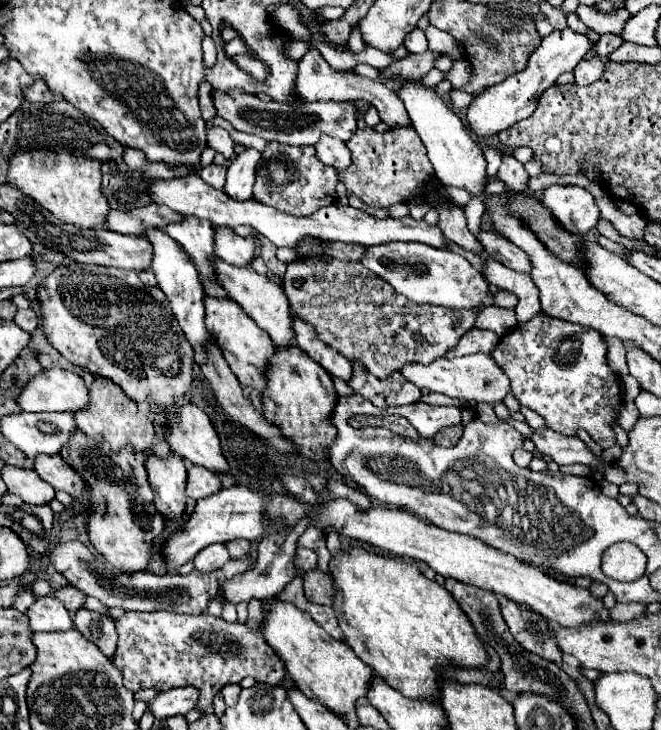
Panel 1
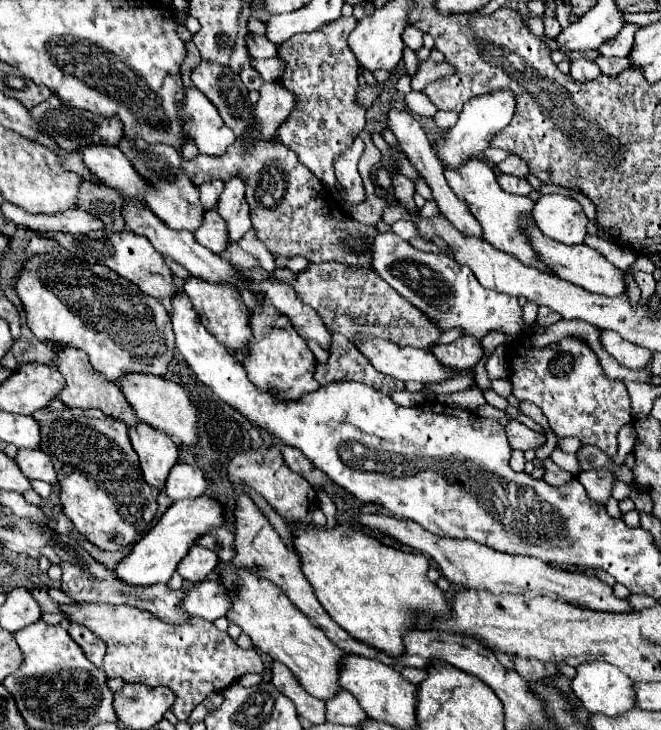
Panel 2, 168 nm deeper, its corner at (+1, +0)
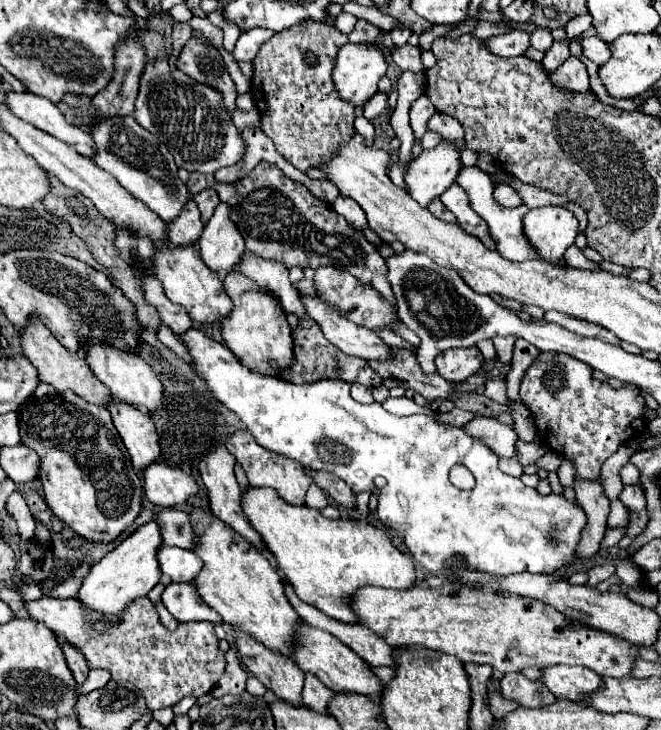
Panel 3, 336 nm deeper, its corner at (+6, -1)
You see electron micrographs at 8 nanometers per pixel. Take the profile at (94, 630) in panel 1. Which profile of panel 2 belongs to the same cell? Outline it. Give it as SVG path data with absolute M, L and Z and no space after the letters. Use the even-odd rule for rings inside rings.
M68 624L68 634L82 646L84 654L88 656L88 660L92 660L92 664L102 666L106 654L104 640L100 640L96 634L92 634L92 630L88 630L82 624Z

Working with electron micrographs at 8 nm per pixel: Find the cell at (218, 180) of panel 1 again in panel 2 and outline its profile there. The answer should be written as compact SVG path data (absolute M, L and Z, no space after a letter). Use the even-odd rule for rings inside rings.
M208 180L200 186L200 202L206 210L212 210L216 208L216 202L218 202L218 196L220 192L224 190L224 184L222 180Z

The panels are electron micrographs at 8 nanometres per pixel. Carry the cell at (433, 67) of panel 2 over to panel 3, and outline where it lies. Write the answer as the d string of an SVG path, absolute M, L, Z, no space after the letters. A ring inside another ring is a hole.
M409 43L391 49L393 61L403 69L403 71L423 71L421 59L419 59L419 47L413 47Z

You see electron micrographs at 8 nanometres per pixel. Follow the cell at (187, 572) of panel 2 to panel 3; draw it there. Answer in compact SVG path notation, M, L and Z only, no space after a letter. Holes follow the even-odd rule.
M161 545L157 549L157 561L159 561L161 573L175 583L193 581L195 575L199 573L199 567L203 567L199 557L191 549L167 547L167 545Z

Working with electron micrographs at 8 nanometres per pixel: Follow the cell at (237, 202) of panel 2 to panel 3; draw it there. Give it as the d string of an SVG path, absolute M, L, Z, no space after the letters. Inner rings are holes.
M219 205L213 213L213 217L207 221L201 237L199 237L199 249L203 263L213 273L229 273L239 263L241 255L245 253L245 243L241 233L235 229L235 225L227 219L227 205Z

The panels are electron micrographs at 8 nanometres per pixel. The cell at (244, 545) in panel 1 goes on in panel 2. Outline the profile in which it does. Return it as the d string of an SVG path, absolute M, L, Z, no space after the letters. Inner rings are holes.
M218 528L214 532L210 532L208 536L202 536L196 544L204 546L204 548L210 548L218 554L218 558L222 562L228 562L236 556L236 546L234 546L234 534L228 532L226 528Z

